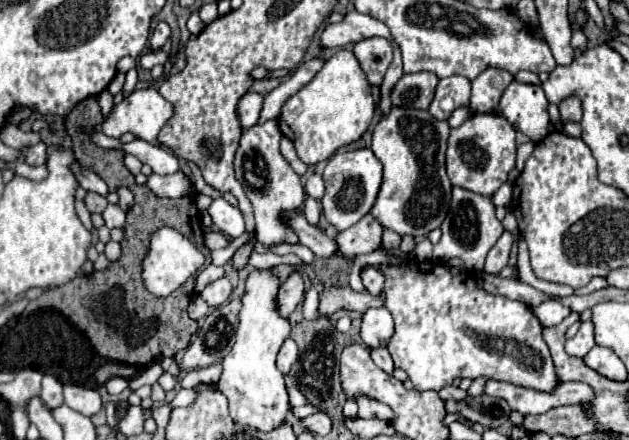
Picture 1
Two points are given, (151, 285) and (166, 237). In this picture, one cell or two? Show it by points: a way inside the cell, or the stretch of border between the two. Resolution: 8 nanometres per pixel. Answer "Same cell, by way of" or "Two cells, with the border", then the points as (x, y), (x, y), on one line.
Same cell, by way of (162, 261)

